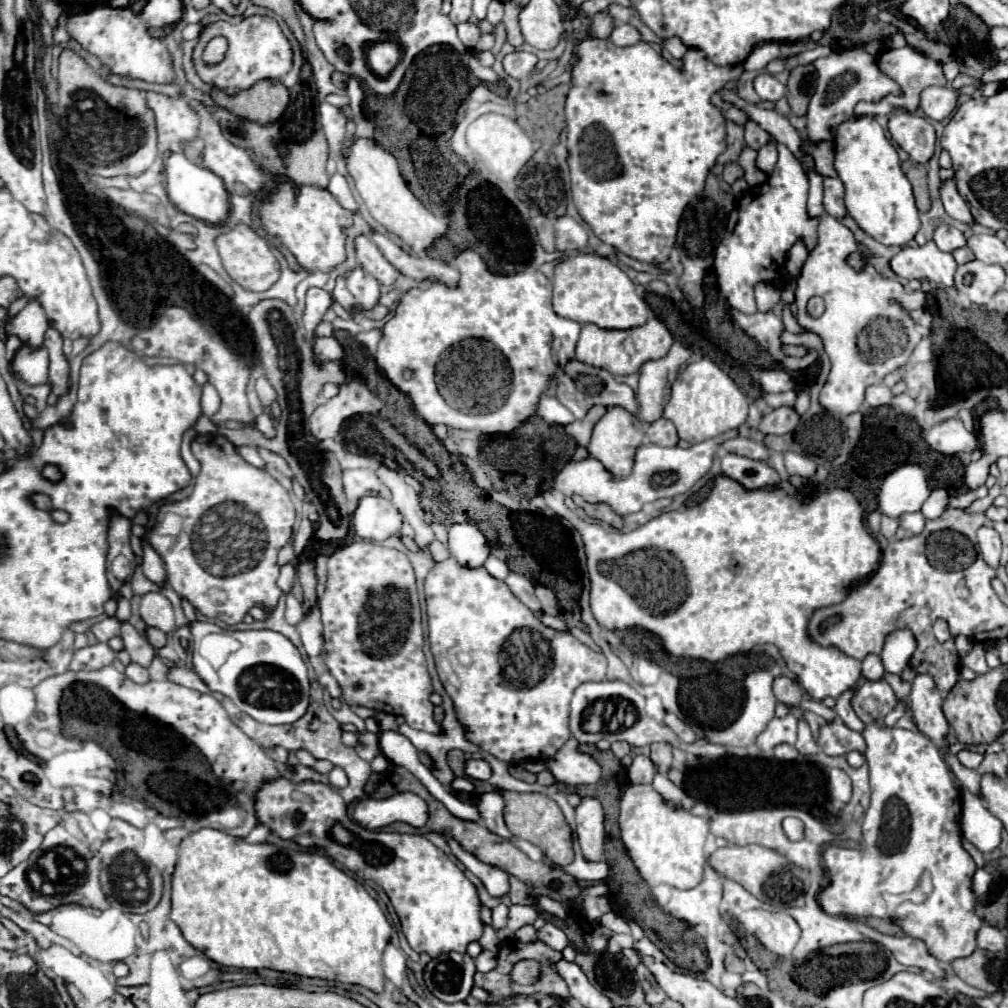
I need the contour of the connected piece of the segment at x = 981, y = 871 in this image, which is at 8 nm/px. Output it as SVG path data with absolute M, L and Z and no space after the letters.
M978 868L976 875L972 877L972 889L974 889L974 893L976 893L978 897L987 894L992 883L992 875L984 868Z

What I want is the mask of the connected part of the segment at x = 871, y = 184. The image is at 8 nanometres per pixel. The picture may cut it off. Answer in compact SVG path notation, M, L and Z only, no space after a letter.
M854 117L840 125L834 137L836 143L836 171L844 183L844 205L848 215L862 231L884 245L906 245L920 229L918 209L910 181L900 169L900 159L892 143L886 139L884 129L874 117Z

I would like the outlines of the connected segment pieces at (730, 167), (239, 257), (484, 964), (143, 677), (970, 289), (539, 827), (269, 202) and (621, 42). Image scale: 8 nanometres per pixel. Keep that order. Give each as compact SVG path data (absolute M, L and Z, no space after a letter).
M728 163L728 165L724 167L724 175L722 175L722 177L724 177L726 183L732 185L738 177L744 177L744 171L742 171L742 167L740 167L738 163Z
M236 225L230 233L226 235L220 235L216 239L216 245L218 245L218 251L220 251L220 257L222 257L222 263L228 271L228 275L240 283L244 289L250 289L250 291L264 291L268 289L276 279L278 279L278 261L276 257L272 255L270 247L266 241L262 241L262 237L252 231L248 225Z
M482 951L476 959L474 959L474 963L476 963L476 969L478 971L482 971L482 973L486 973L486 971L492 971L494 967L496 967L496 953L494 951Z
M130 663L126 667L126 677L136 681L136 683L146 683L148 681L148 671L142 667L142 665L136 665L136 663Z
M978 259L960 265L954 275L956 289L976 305L988 303L990 297L1002 289L1004 279L1006 271L1000 265L986 265Z
M502 791L504 797L504 821L512 835L526 839L542 849L542 853L554 863L554 865L568 865L572 861L572 831L560 811L560 807L542 793L516 793L516 791Z
M290 183L276 185L276 193L260 203L260 219L264 231L276 235L282 245L296 257L298 265L308 271L332 271L346 259L342 227L348 225L350 213L322 187L300 187L298 197Z
M618 23L618 25L614 27L612 35L610 35L610 41L612 41L614 45L618 45L618 47L628 47L628 45L640 43L642 37L640 37L640 31L638 31L636 27L632 27L632 25L628 25L628 23L622 23L622 25Z

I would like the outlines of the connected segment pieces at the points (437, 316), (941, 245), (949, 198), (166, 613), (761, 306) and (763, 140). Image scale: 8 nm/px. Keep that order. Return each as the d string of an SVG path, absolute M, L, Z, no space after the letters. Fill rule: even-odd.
M472 249L458 253L450 265L460 271L456 285L450 287L434 281L426 289L414 287L402 293L394 317L382 327L376 363L386 377L412 399L416 413L430 425L442 423L486 435L510 433L536 413L540 397L558 373L558 365L552 361L552 349L558 351L560 363L568 363L574 357L582 327L552 311L552 281L546 279L540 269L528 267L514 275L494 275ZM406 369L412 371L410 379L404 377Z
M940 225L934 231L934 243L936 243L936 247L940 251L950 253L950 251L954 251L958 247L964 247L966 245L966 237L958 229L954 229L950 225Z
M946 179L940 185L940 197L942 197L942 205L946 209L946 213L958 221L964 221L968 225L972 225L972 215L968 209L968 203L960 197L960 193L956 191L954 179Z
M146 593L142 597L140 615L146 625L158 627L164 633L170 633L174 629L174 611L170 601L162 593Z
M770 283L756 285L756 303L758 303L758 311L762 313L772 311L774 305L780 303L780 289L772 287Z
M750 119L746 121L744 129L746 129L746 145L752 149L760 149L770 141L770 135L758 123L754 123Z

